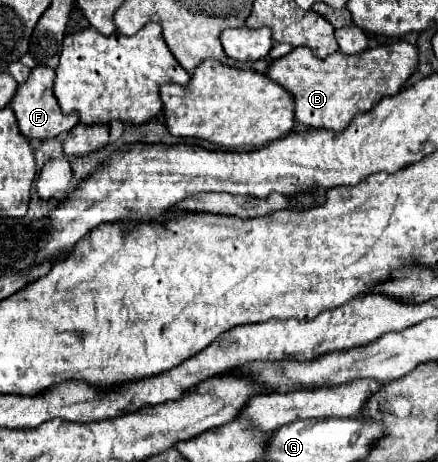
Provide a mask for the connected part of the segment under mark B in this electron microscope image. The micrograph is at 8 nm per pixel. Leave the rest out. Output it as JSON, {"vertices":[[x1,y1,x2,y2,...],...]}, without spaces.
{"vertices":[[406,41,384,43,378,47,366,49,362,53,356,53,356,55,344,55,344,53,336,51,332,55,328,55,326,59,318,59,308,47,296,47,280,59,270,59,266,77,270,77,274,83,284,87,294,97,294,119,298,123,340,133,348,127,348,123,352,121,354,115,366,113,368,109,378,105,378,101,382,97,396,95,400,91,400,87,404,85,404,81,416,71,416,67,418,67,418,49]]}

